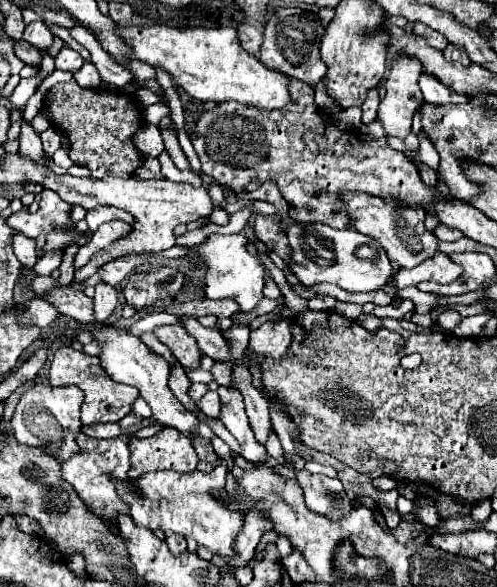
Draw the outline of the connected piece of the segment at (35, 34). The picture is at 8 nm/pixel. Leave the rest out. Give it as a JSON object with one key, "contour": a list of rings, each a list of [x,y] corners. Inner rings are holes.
{"contour":[[[34,21],[24,29],[24,39],[28,43],[32,43],[36,49],[46,51],[52,43],[54,43],[54,35],[50,33],[50,29],[42,23],[42,21]]]}

